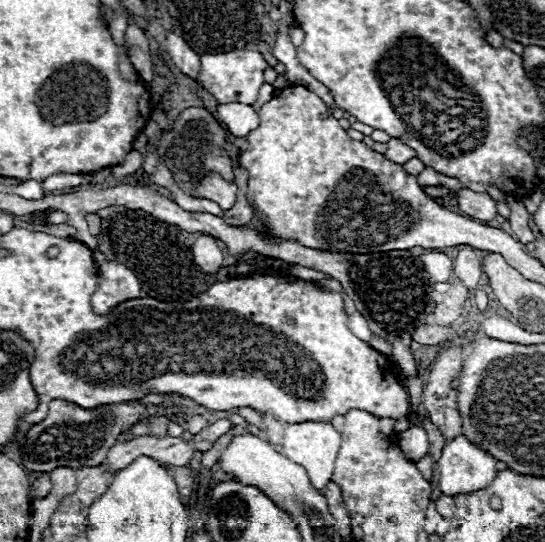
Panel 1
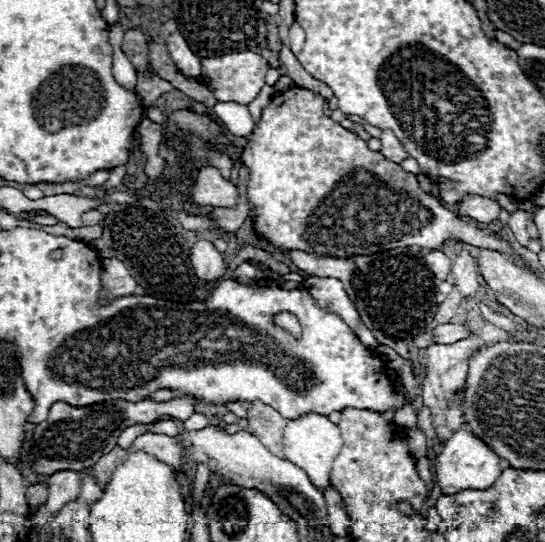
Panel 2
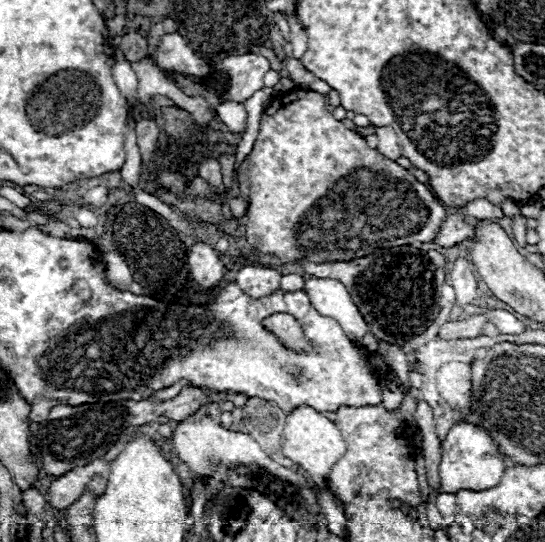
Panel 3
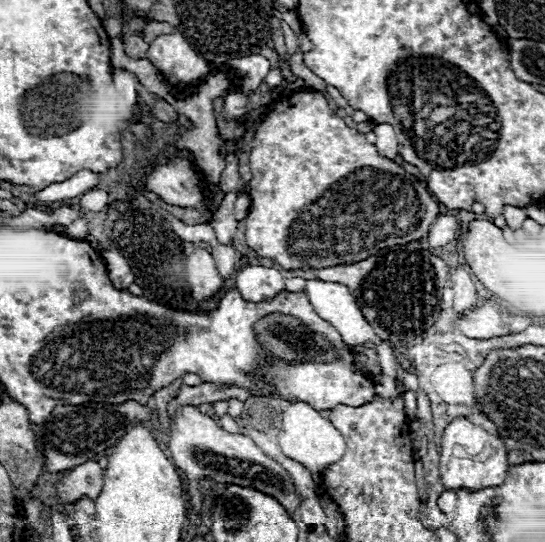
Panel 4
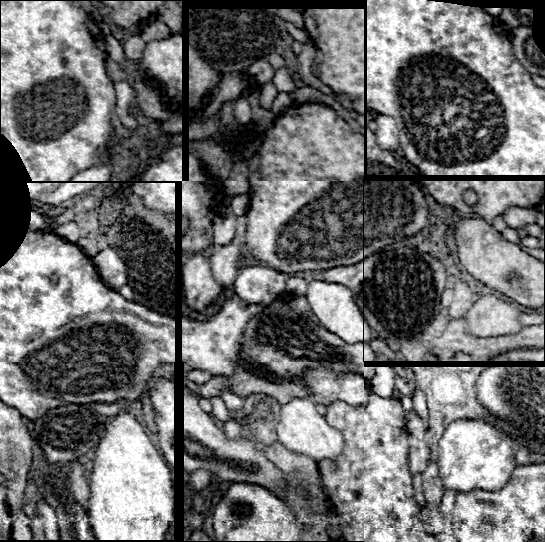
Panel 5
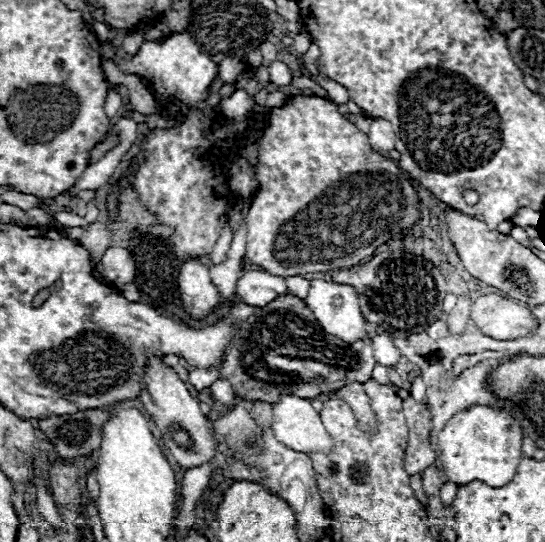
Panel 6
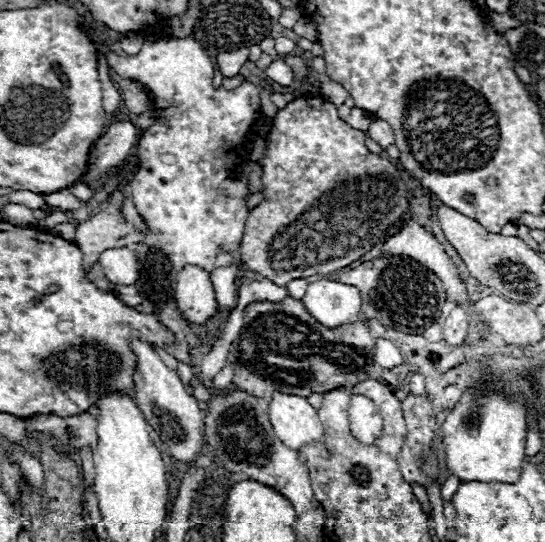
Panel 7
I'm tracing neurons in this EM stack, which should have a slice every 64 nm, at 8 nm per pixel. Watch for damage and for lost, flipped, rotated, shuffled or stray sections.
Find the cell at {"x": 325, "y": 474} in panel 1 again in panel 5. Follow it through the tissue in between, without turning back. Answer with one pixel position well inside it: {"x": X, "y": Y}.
{"x": 302, "y": 431}

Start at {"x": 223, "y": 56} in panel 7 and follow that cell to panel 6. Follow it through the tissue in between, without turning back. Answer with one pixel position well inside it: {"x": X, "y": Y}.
{"x": 230, "y": 69}

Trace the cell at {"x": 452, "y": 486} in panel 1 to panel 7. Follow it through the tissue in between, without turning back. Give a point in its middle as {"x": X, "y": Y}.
{"x": 485, "y": 438}

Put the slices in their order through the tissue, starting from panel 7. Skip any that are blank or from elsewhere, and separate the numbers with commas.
7, 6, 5, 4, 3, 2, 1

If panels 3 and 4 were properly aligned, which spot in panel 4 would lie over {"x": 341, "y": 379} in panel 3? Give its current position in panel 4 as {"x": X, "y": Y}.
{"x": 341, "y": 379}

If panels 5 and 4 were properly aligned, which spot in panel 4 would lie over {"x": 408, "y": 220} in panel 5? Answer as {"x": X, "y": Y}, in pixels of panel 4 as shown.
{"x": 410, "y": 221}

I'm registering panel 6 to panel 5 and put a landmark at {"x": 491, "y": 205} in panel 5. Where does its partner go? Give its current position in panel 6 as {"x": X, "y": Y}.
{"x": 493, "y": 206}

